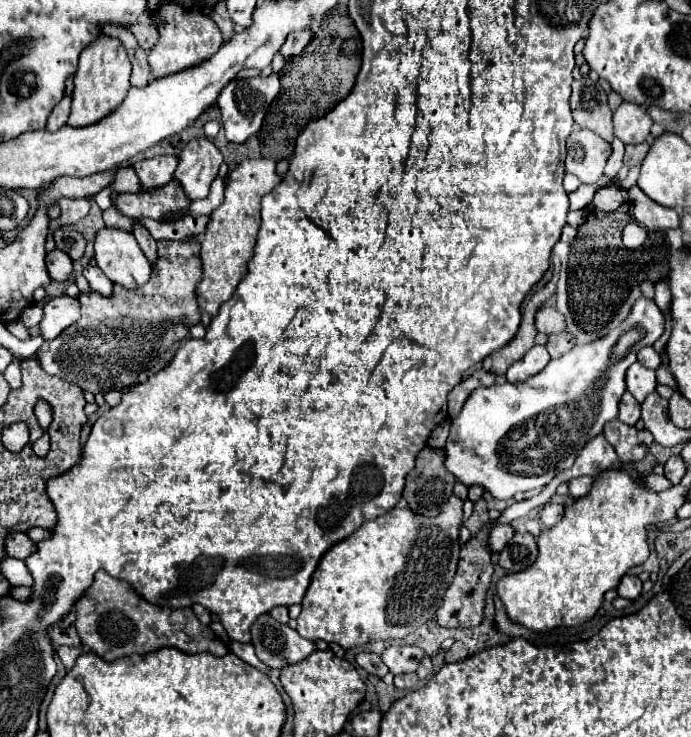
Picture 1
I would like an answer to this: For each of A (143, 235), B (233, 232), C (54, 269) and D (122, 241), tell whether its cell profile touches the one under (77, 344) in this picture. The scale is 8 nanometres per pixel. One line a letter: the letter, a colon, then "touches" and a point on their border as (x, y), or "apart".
A: touches (156, 253)
B: touches (201, 276)
C: apart
D: touches (136, 287)

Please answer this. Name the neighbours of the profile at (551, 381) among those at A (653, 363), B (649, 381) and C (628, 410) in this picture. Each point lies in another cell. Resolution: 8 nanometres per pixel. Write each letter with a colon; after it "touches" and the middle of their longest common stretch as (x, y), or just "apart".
A: touches (640, 349)
B: touches (625, 375)
C: touches (618, 404)

